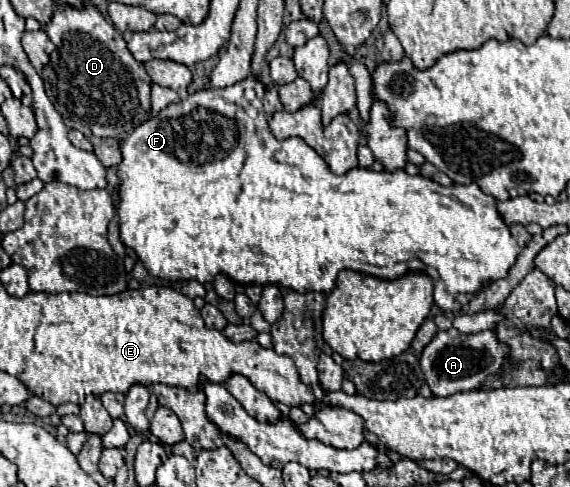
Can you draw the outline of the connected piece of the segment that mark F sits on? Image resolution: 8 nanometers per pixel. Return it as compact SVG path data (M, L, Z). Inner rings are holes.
M248 76L246 80L228 86L228 88L206 88L198 90L184 100L166 106L160 114L142 122L126 140L120 142L122 162L118 164L118 230L120 240L132 248L138 258L142 260L144 268L162 280L196 280L200 284L212 282L216 274L226 274L234 282L240 284L280 284L284 288L292 288L296 292L322 292L328 294L334 288L336 276L340 270L350 268L362 274L370 274L382 280L396 280L402 278L406 272L426 272L434 280L434 304L444 312L456 312L462 308L462 296L472 298L476 296L486 284L506 278L510 266L516 262L520 254L520 246L516 238L510 234L510 228L502 220L500 212L496 210L496 198L486 196L476 184L462 186L440 186L424 176L410 176L404 170L396 172L372 172L368 168L354 168L342 176L330 172L328 164L302 140L302 138L288 138L278 142L266 122L260 94L264 94L264 86L254 78Z

